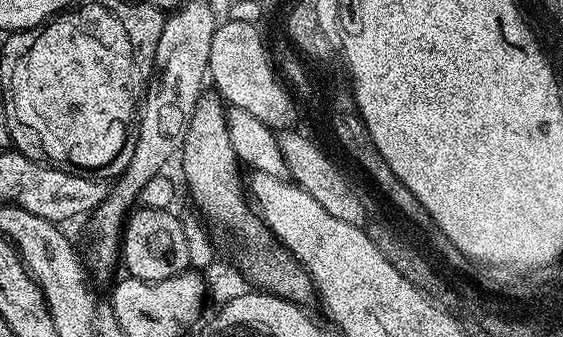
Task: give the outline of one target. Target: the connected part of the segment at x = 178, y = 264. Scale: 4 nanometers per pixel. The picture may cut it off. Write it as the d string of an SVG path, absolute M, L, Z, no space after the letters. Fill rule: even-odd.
M140 206L127 217L122 229L122 268L127 275L153 284L189 271L189 229L168 208Z

